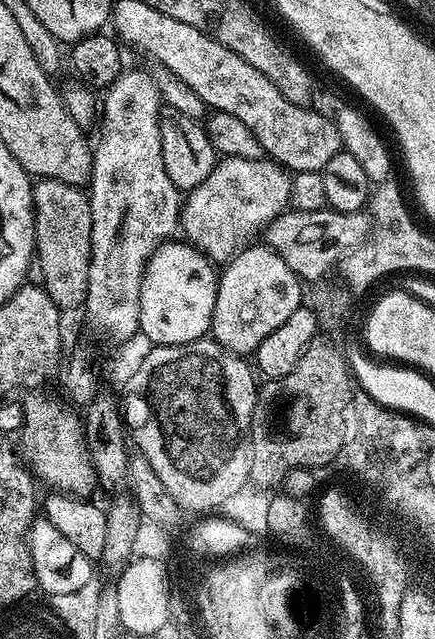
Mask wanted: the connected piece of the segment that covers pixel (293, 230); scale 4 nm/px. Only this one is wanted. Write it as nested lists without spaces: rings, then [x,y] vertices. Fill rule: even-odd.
[[[289,209],[263,228],[263,242],[278,257],[282,257],[286,265],[290,265],[290,269],[301,281],[315,281],[328,263],[339,253],[345,253],[347,246],[353,241],[353,221],[353,218],[331,209],[323,211]]]

